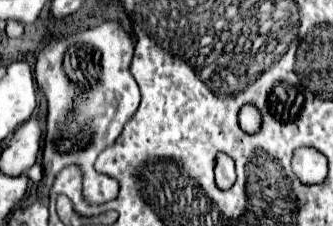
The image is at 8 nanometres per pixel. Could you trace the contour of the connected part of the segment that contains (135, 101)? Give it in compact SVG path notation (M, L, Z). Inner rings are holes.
M107 20L77 34L51 38L35 58L35 78L43 90L49 116L43 148L43 170L61 170L69 164L79 164L83 170L83 194L89 202L101 204L113 200L119 192L119 182L95 170L97 156L115 142L125 122L139 106L139 88L129 74L129 62L135 46L134 37L119 22ZM69 120L77 122L79 130L89 130L91 140L61 140Z

